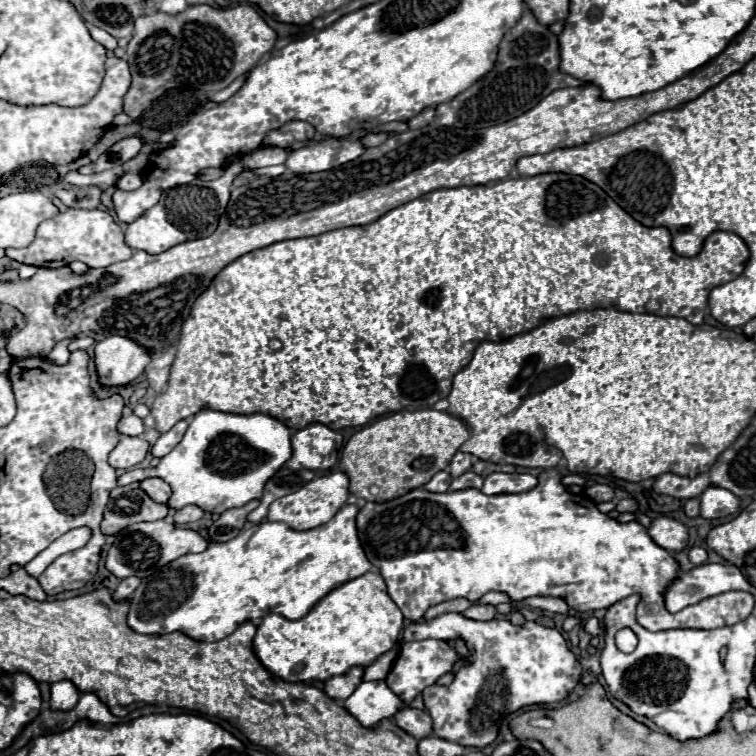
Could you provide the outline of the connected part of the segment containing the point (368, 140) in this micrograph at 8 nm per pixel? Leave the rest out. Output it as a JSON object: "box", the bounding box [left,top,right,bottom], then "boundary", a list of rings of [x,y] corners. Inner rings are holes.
{"box":[363,132,389,148],"boundary":[[[367,132],[367,136],[363,138],[363,144],[367,146],[367,148],[373,148],[373,146],[379,146],[379,144],[383,144],[385,140],[389,138],[389,134],[387,132]]]}

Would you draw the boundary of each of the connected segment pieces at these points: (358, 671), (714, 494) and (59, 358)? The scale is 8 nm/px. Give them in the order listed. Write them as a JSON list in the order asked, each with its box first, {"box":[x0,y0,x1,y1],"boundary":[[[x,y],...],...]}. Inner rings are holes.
[{"box":[323,666,363,702],"boundary":[[[355,666],[355,668],[349,668],[345,674],[339,674],[339,676],[333,676],[325,682],[325,688],[323,692],[337,700],[337,702],[343,702],[345,698],[349,698],[349,694],[353,694],[353,690],[357,688],[357,684],[361,682],[361,676],[363,676],[363,668]]]},{"box":[699,486,739,518],"boundary":[[[709,486],[699,500],[703,518],[727,518],[739,512],[739,498],[725,488]]]},{"box":[49,338,75,364],"boundary":[[[65,338],[65,340],[59,340],[57,344],[55,344],[55,348],[49,352],[49,360],[51,362],[55,362],[55,364],[67,364],[67,360],[69,360],[69,348],[67,348],[67,344],[71,344],[75,338]]]}]

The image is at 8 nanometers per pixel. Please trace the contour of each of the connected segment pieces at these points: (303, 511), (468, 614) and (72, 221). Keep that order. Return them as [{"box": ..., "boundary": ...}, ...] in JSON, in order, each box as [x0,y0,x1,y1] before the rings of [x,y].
[{"box":[267,472,349,530],"boundary":[[[329,472],[329,474],[313,478],[309,484],[301,486],[297,492],[291,492],[283,498],[277,498],[269,506],[267,518],[285,522],[293,530],[317,528],[317,526],[329,522],[337,514],[337,510],[347,502],[347,496],[349,496],[349,478],[345,476],[345,472]]]},{"box":[463,604,497,620],"boundary":[[[471,604],[463,612],[463,616],[465,618],[471,618],[471,620],[493,620],[495,614],[497,614],[497,610],[491,604]]]},{"box":[5,208,133,268],"boundary":[[[67,208],[65,212],[59,212],[57,216],[43,220],[37,228],[35,240],[29,246],[7,248],[5,252],[9,258],[19,260],[23,264],[49,266],[49,268],[67,266],[73,260],[81,260],[91,268],[105,268],[109,264],[115,264],[133,256],[133,250],[123,240],[123,230],[119,228],[119,224],[111,218],[109,212],[99,208],[93,208],[93,210]]]}]

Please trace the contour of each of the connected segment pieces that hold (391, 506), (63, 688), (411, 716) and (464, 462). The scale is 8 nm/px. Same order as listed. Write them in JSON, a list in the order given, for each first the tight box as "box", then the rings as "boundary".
[{"box":[357,468,679,630],"boundary":[[[553,468],[543,470],[539,484],[523,494],[485,496],[477,488],[433,494],[415,488],[387,502],[367,502],[357,514],[357,530],[369,562],[379,568],[385,578],[387,592],[411,622],[423,618],[427,608],[453,600],[467,598],[477,602],[487,592],[503,592],[513,602],[529,596],[563,598],[569,608],[579,612],[609,608],[611,604],[639,594],[637,622],[647,630],[675,628],[675,614],[665,608],[665,592],[679,576],[679,562],[665,548],[657,546],[647,530],[637,522],[621,524],[615,518],[597,510],[585,494],[571,494],[561,482],[561,474]]]},{"box":[51,680,79,710],"boundary":[[[61,680],[57,684],[51,684],[51,708],[53,710],[71,710],[79,700],[79,692],[75,684],[69,684],[69,680]]]},{"box":[393,706,433,740],"boundary":[[[405,706],[393,716],[393,720],[399,728],[409,732],[417,740],[421,740],[433,732],[433,720],[425,710],[415,710],[415,708]]]},{"box":[449,452,473,478],"boundary":[[[457,452],[449,464],[449,472],[453,478],[465,474],[467,470],[471,470],[473,466],[473,456],[471,454],[465,454],[465,452]]]}]

